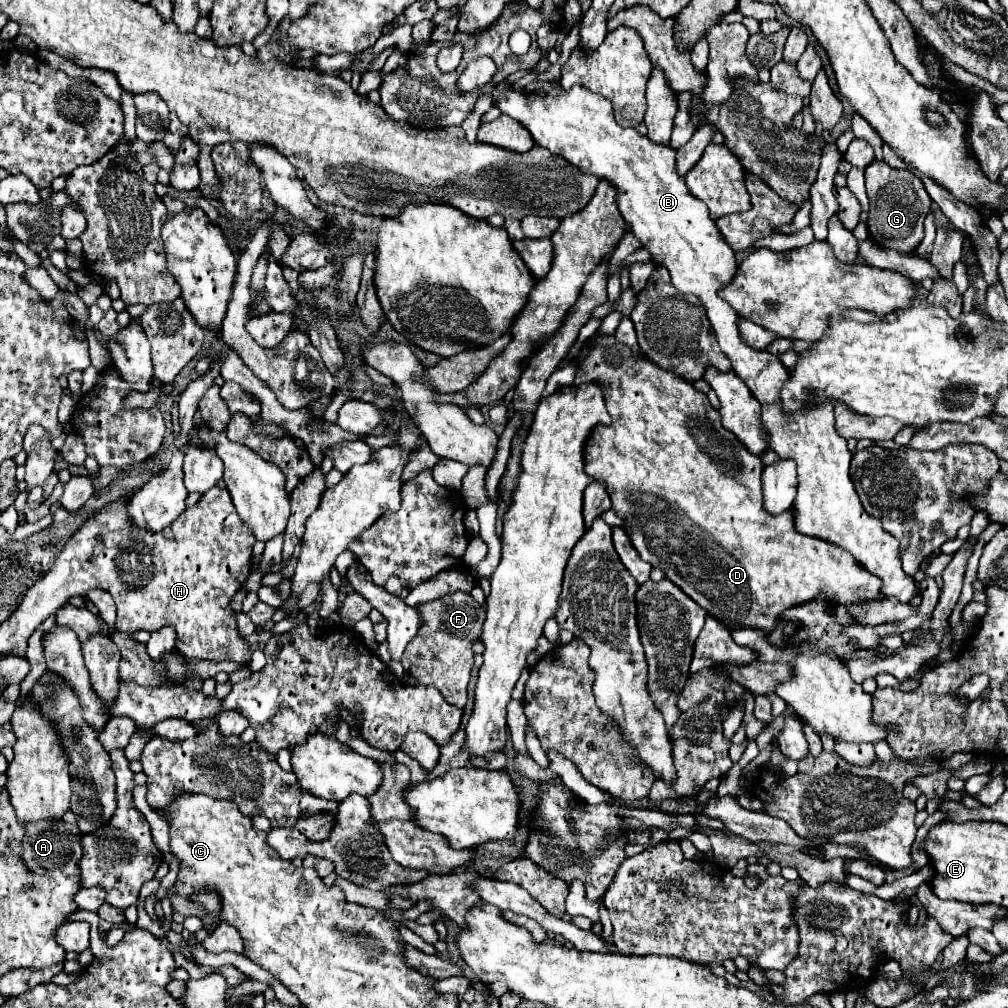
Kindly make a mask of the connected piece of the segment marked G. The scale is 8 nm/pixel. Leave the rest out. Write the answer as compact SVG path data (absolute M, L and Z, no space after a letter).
M872 162L866 170L866 194L870 198L870 212L868 212L868 234L874 238L878 246L894 248L904 256L916 254L924 238L922 222L930 212L930 196L920 178L910 174L908 170L896 170L886 162Z

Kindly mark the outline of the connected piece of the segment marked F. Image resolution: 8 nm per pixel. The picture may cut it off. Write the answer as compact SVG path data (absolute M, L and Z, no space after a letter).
M454 592L442 600L426 602L418 606L424 624L416 638L406 646L402 654L402 666L408 676L414 676L420 684L432 684L440 690L446 702L464 708L466 706L466 686L474 666L472 644L482 634L484 606L474 602L466 592Z

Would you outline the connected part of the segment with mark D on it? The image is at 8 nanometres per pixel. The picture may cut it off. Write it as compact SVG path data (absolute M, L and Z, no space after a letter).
M594 334L594 336L590 336L590 340L592 340L592 344L578 358L578 372L574 376L574 382L576 382L576 386L584 380L592 382L592 378L596 378L596 382L608 382L608 394L604 394L604 398L606 398L606 406L608 406L608 414L612 416L612 422L608 426L596 426L596 430L592 430L592 438L588 440L588 446L584 446L584 468L590 478L594 478L596 482L606 486L608 496L612 500L612 510L624 520L626 534L630 536L634 548L646 562L650 562L654 568L658 566L670 582L674 582L684 594L688 594L694 602L698 602L712 618L716 618L716 620L720 620L720 624L728 626L728 630L736 630L736 628L744 626L744 628L760 628L764 632L772 632L778 626L780 614L784 610L788 610L796 604L808 602L822 594L828 600L838 604L836 622L840 626L852 626L854 620L846 612L844 604L864 602L864 600L882 600L880 578L876 578L874 574L868 574L848 552L844 552L838 546L832 546L830 542L824 542L820 538L796 534L792 512L772 516L764 510L762 490L760 490L760 476L762 476L764 464L758 456L750 454L746 450L746 446L742 442L738 442L730 430L726 430L720 424L720 414L710 406L706 394L698 392L692 386L692 382L686 382L684 378L680 378L676 374L668 374L666 370L660 370L660 366L656 366L648 358L632 358L632 352L628 350L628 346L620 346L620 342L616 342L616 336Z

